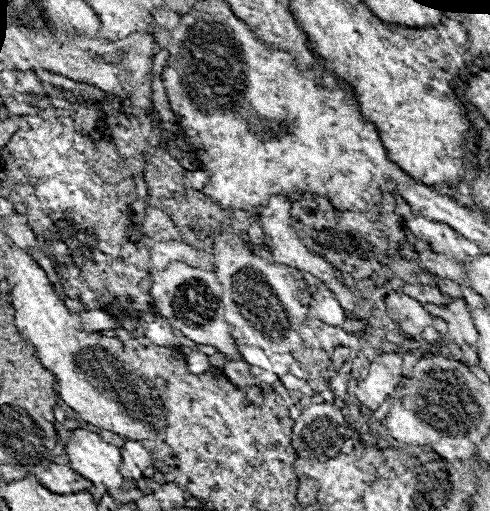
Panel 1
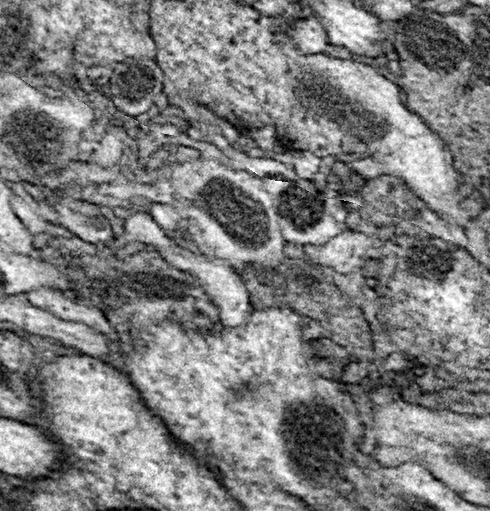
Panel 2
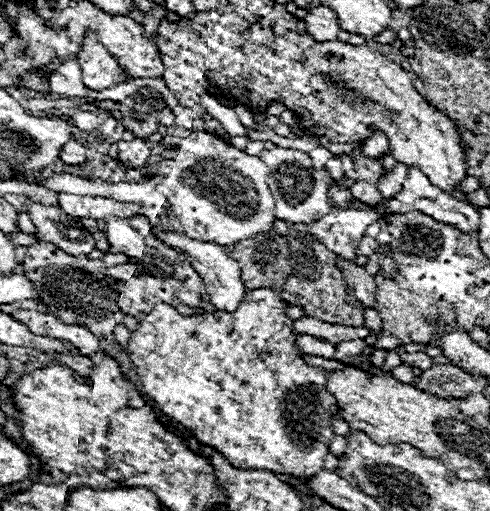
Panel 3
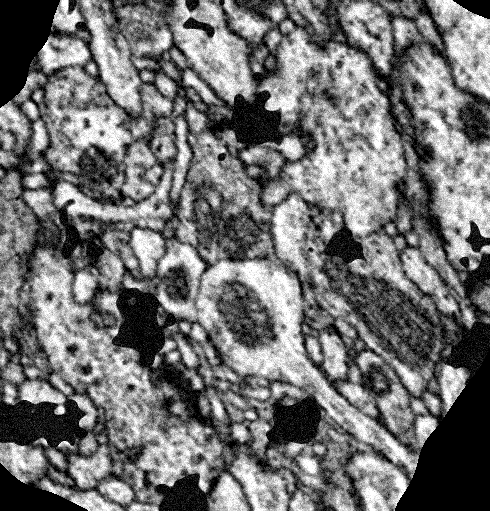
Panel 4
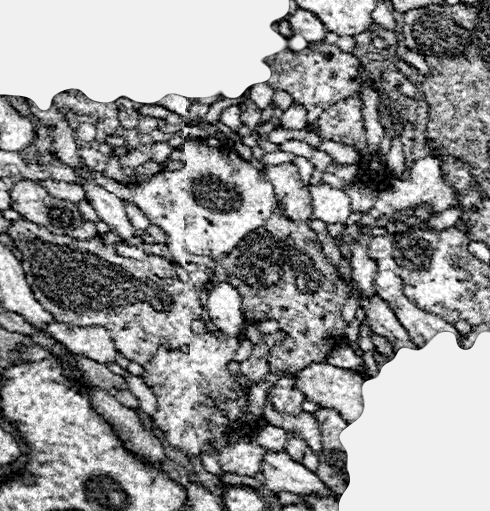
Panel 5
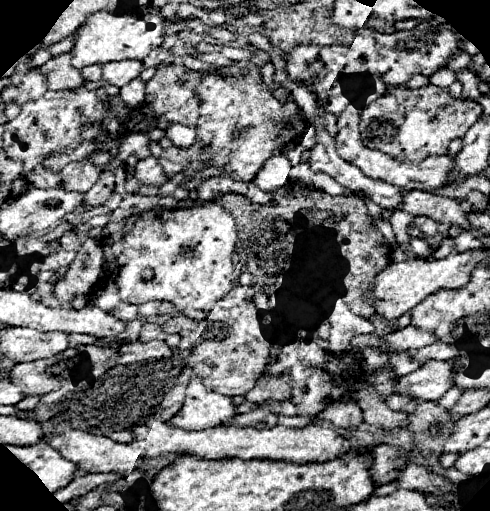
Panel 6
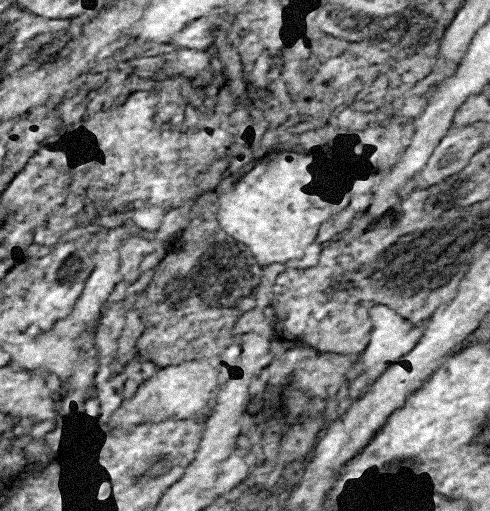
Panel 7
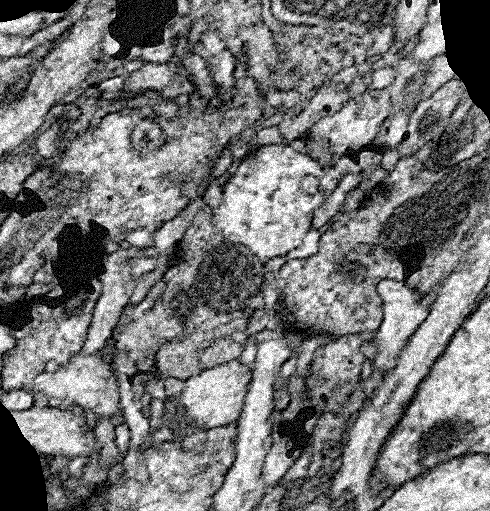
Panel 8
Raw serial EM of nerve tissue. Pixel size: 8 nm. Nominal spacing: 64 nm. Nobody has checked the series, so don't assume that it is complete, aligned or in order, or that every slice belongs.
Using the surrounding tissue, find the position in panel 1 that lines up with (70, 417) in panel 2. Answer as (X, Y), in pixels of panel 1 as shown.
(452, 126)

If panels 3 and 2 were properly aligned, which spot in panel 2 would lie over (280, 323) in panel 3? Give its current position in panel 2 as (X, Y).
(289, 346)

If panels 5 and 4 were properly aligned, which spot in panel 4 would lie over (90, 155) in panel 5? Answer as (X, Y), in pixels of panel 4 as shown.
(328, 428)

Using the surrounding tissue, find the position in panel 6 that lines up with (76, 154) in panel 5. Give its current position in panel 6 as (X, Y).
(41, 310)

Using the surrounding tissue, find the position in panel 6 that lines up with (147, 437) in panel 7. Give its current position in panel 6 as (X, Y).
(448, 302)

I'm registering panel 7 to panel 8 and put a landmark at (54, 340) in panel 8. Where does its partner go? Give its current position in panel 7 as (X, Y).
(42, 304)

